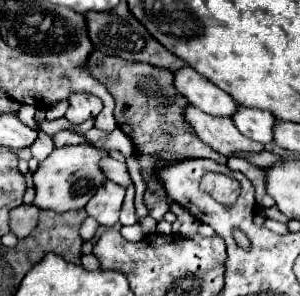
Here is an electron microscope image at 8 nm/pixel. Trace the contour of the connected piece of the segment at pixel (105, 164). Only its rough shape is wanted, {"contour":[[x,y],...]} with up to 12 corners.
{"contour":[[103,158],[101,168],[121,186],[131,182],[125,162]]}

